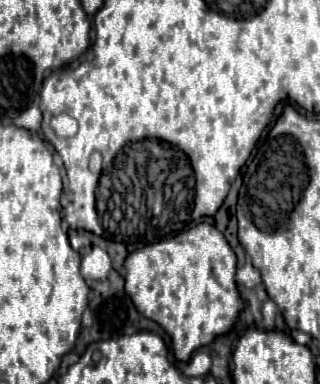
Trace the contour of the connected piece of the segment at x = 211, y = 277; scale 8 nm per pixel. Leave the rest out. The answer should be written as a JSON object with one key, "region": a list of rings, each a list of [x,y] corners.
{"region":[[[208,222],[134,250],[128,254],[124,270],[124,290],[132,298],[136,310],[166,330],[172,338],[174,356],[182,362],[186,362],[196,348],[228,332],[238,312],[244,308],[234,280],[236,254],[222,232]]]}

